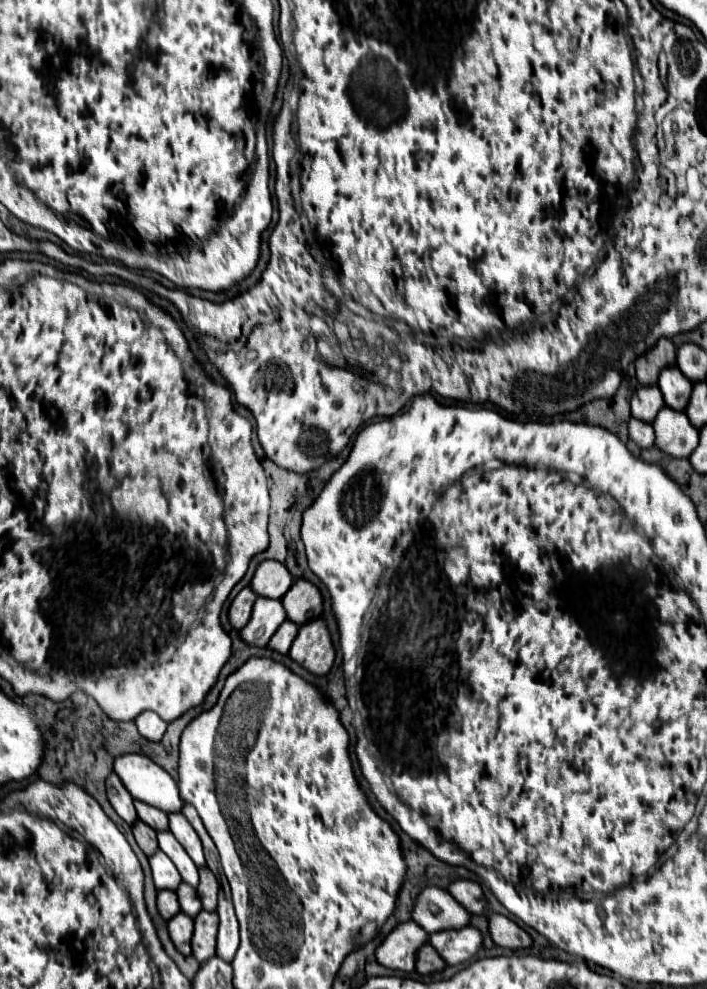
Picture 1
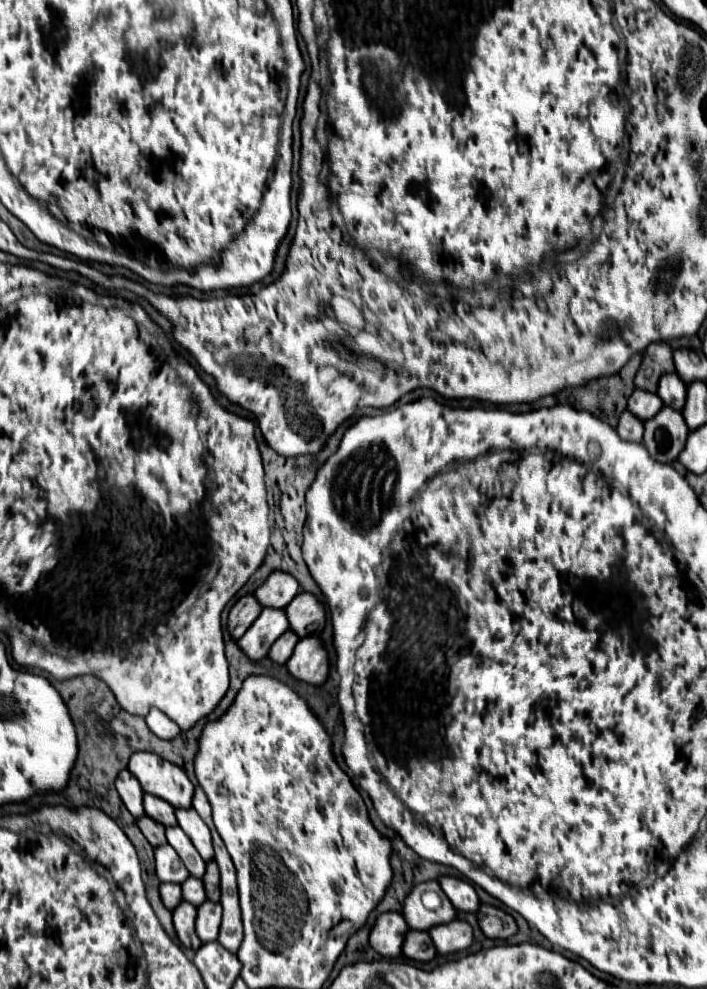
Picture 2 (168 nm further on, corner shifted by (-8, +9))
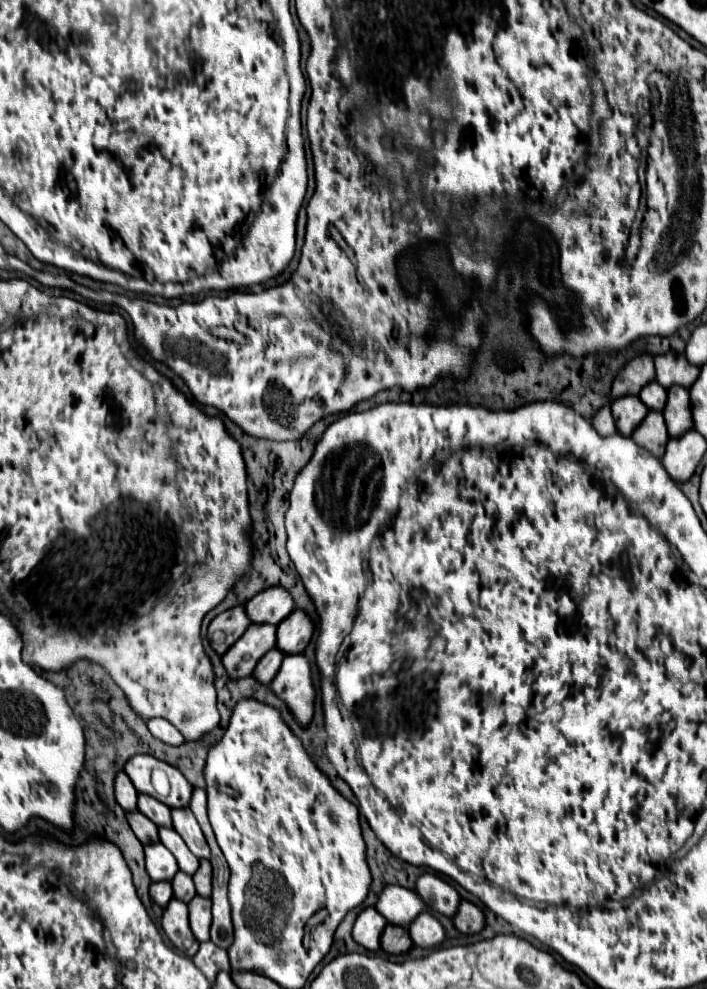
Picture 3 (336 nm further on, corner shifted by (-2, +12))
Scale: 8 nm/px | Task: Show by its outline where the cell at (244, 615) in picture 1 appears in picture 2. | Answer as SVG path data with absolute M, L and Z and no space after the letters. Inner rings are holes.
M252 594L240 598L228 616L228 632L234 640L240 640L244 636L244 632L254 624L254 620L258 618L258 614L262 612L262 608L258 608L258 602L254 600Z

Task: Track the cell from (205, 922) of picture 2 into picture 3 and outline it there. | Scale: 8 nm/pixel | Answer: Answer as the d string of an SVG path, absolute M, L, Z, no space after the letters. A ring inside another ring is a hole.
M196 895L190 903L190 929L194 933L194 937L202 943L208 941L208 931L210 931L210 921L212 921L212 913L210 913L210 899L204 899L200 895Z

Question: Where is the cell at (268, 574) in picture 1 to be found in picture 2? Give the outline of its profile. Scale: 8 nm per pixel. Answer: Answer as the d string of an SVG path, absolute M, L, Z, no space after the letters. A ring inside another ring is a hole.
M288 572L270 574L268 580L254 592L256 600L264 608L286 608L294 596L300 592L300 584Z

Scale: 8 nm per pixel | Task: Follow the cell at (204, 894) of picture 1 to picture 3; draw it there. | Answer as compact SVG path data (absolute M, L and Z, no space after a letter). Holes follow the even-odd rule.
M208 859L200 861L200 867L192 879L196 885L196 893L202 897L210 897L210 893L212 893L212 865Z

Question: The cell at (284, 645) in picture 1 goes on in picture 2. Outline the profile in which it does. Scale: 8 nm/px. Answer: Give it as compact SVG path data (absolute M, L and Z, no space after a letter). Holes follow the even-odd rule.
M284 632L284 634L274 642L274 646L270 648L268 658L270 658L272 662L276 662L276 664L286 664L288 658L292 656L292 650L294 650L296 642L298 642L298 636L294 636L294 632Z

